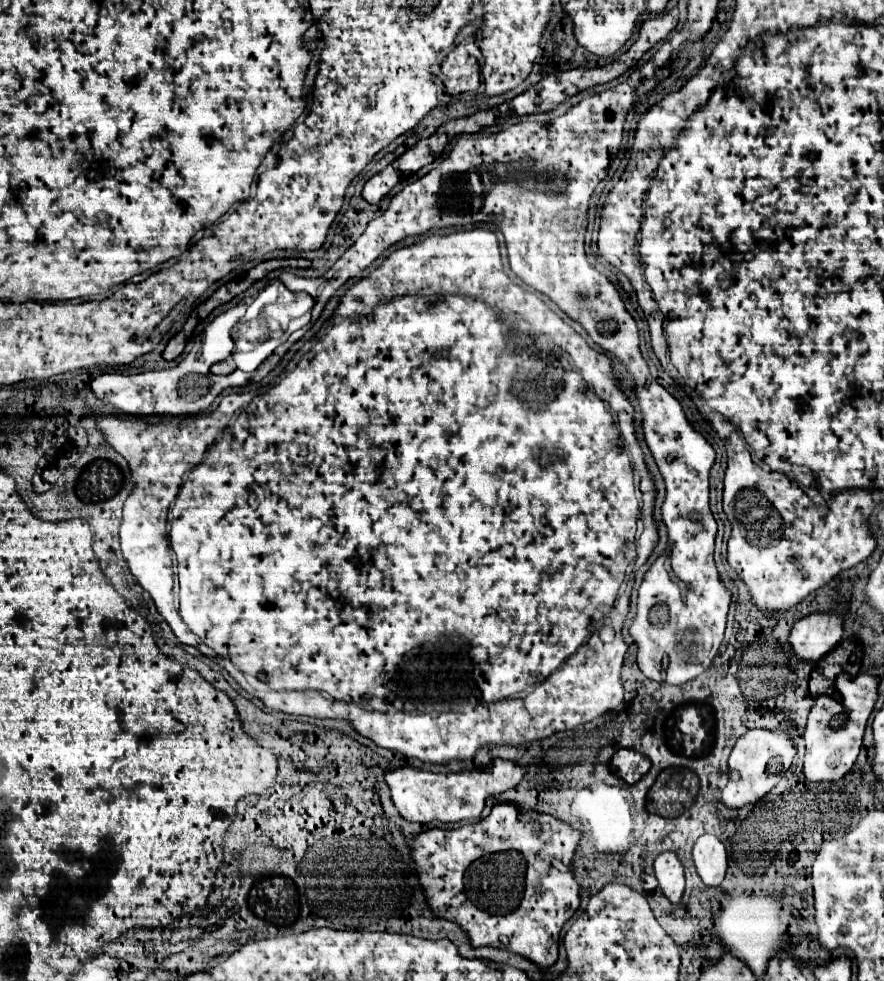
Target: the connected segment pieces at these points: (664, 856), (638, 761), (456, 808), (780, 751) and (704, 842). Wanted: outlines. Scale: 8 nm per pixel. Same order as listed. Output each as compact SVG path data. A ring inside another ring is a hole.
M664 851L654 861L654 873L660 889L672 903L680 903L684 893L684 869L672 851Z
M618 749L610 761L610 771L628 785L636 783L648 769L650 761L632 749Z
M494 759L486 771L464 771L464 773L448 773L434 775L410 767L386 771L386 783L392 791L392 801L400 815L406 821L430 823L434 819L442 823L456 823L462 819L480 819L484 803L492 795L500 795L512 787L516 787L522 779L524 769L512 761Z
M752 729L742 735L730 755L730 781L722 791L722 803L730 809L740 809L744 805L752 805L760 801L764 795L772 791L772 787L780 781L782 773L792 765L796 755L794 743L786 733L780 731L766 731L766 729Z
M702 835L692 847L692 859L700 879L708 887L718 887L726 875L728 855L724 843L716 835Z

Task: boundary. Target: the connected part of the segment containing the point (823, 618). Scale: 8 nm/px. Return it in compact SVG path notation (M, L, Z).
M812 613L798 619L790 631L790 645L800 661L820 661L840 643L842 623L830 613Z

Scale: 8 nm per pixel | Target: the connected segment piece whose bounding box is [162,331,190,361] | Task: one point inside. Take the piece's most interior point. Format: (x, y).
(175, 346)

